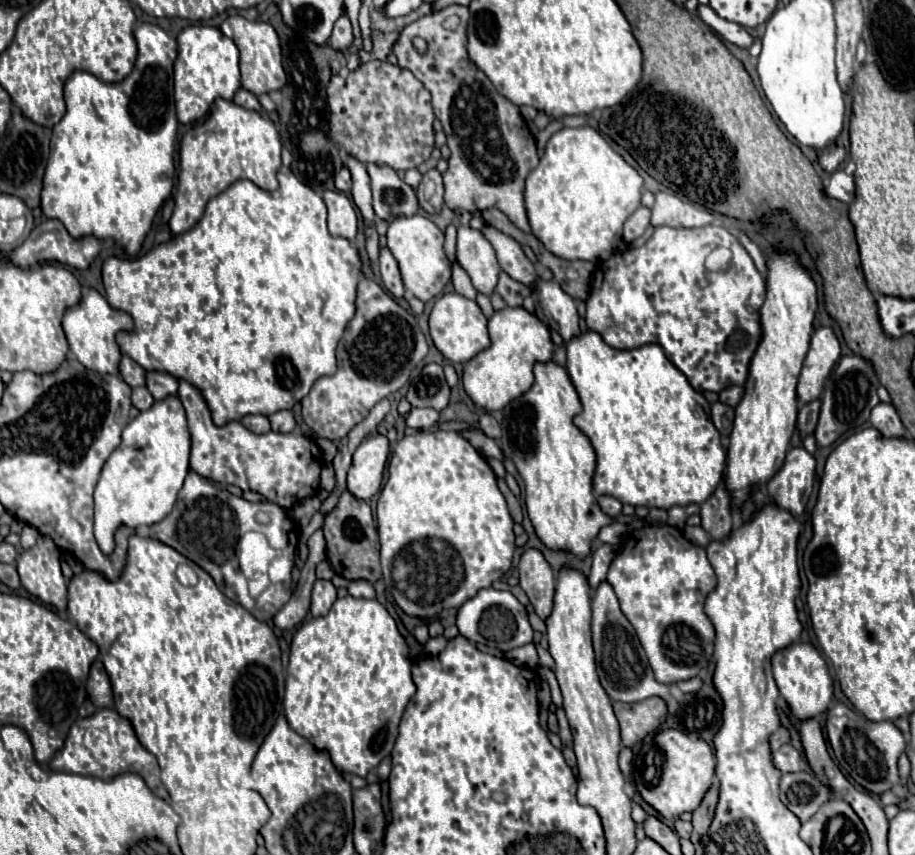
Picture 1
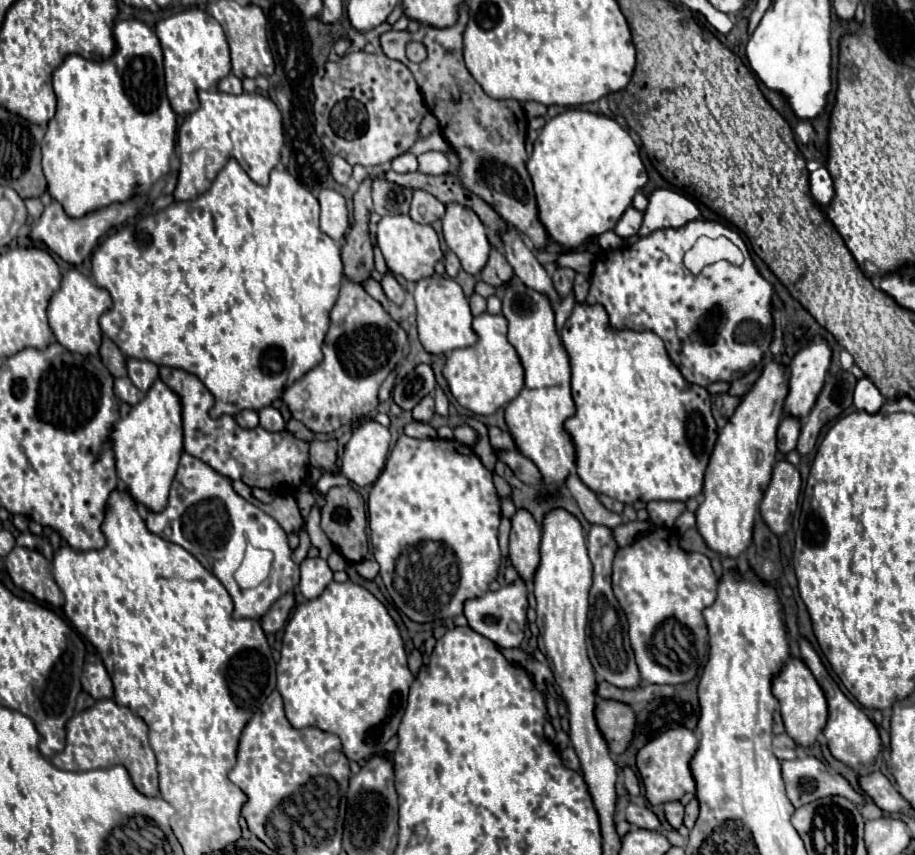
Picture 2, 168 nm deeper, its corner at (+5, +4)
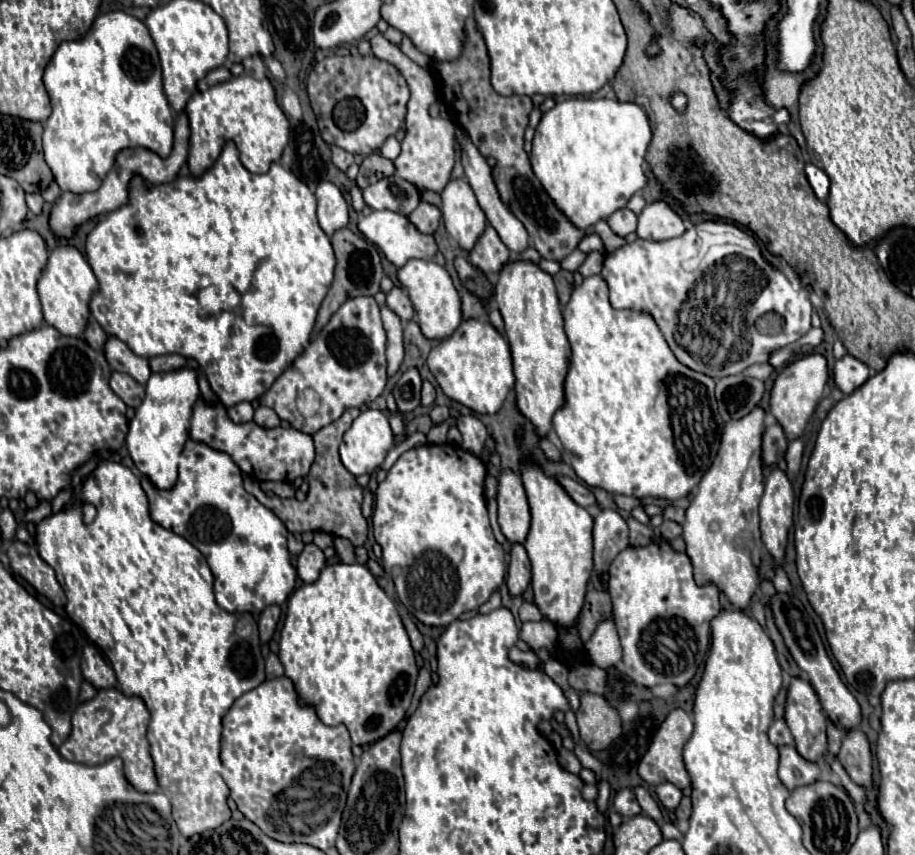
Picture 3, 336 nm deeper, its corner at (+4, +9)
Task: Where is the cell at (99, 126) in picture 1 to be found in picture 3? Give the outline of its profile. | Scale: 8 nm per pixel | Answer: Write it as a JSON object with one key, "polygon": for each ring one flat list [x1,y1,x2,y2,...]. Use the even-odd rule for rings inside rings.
{"polygon":[[126,12,100,14,80,40,62,42,46,66,44,84,52,100,52,114,44,124,44,158,62,192,94,192,114,164,114,152,122,148,146,148,162,158,172,152,174,112,162,90,158,52,146,32,146,24]]}

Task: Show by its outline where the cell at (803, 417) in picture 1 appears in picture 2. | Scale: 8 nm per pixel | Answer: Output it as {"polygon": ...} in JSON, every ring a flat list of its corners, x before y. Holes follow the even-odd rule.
{"polygon":[[785,415,785,417,781,419,779,429,777,429,777,449,779,449,779,453,787,455,789,451,795,449,799,431,801,431,801,423,799,423,797,417]]}

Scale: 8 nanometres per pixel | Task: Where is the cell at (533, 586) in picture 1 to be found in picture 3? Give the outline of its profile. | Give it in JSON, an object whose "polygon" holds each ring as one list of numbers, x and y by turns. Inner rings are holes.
{"polygon":[[502,470,498,478,498,524,510,544,524,544,526,542,526,528,530,528,530,506,526,504,526,490,522,486,522,480,510,472]]}

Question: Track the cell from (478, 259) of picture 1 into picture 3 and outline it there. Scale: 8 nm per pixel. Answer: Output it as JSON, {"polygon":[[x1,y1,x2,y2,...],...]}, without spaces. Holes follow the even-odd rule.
{"polygon":[[462,178,456,182,448,182,446,188,442,190,442,218,444,218,448,234,466,252,470,252,470,248,474,248,474,240,478,240,478,236,482,236,482,228,486,228,486,216,484,216,482,208,478,206,470,184,462,182]]}

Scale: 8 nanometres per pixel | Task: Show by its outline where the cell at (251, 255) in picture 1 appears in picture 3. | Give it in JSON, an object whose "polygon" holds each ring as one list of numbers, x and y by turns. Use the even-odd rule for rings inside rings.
{"polygon":[[228,142,224,146,216,164,210,170,206,170,200,178,190,178,190,176,176,178,168,184,154,186,152,190,148,190,140,178,134,178,130,182,130,202,100,218,94,230,88,234,86,258,100,282,98,294,90,300,90,312,98,320,98,324,110,336,118,336,138,356,154,358,162,354,180,354,184,358,196,360,206,372,212,392,226,408,232,408,242,400,246,402,258,400,262,392,266,392,266,388,270,388,270,384,274,384,274,380,290,366,290,358,292,358,290,352,294,352,294,356,300,356,308,348,310,334,314,330,314,320,334,280,334,264,336,264,330,238,326,236,326,232,322,232,316,218,316,196,310,192,304,180,300,180,278,162,274,162,266,174,248,172,238,158,238,148,234,146,234,142]]}

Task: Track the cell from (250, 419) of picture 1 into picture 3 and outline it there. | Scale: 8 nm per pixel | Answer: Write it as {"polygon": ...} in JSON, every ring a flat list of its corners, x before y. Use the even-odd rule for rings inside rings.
{"polygon":[[240,402,232,408,228,408,228,416,232,422,236,424,242,424,242,422,250,422,254,418,254,408,250,402]]}

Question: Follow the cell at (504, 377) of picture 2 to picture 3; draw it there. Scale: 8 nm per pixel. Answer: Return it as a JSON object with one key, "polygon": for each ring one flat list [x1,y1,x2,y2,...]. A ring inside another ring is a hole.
{"polygon":[[464,320,448,340,432,348,428,368,448,398,478,414,496,414,516,382,510,346,506,338,486,320]]}

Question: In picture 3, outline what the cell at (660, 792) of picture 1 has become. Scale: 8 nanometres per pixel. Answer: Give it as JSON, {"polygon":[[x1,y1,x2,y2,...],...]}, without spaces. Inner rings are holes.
{"polygon":[[672,710,668,714,668,718,662,722,662,726,658,728,648,752,644,754,644,758,640,760,640,766,638,766,638,774,642,776,642,780,646,780,648,784,652,786,658,786,658,784,664,784,664,782,670,782,678,788,688,788,690,786,690,776,684,768,684,760,682,760,682,748,684,744,690,740,694,732,694,722,692,718,684,712,684,710]]}

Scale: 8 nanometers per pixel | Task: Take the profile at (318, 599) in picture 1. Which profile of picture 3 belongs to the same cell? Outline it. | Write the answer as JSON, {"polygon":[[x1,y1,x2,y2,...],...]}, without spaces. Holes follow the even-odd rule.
{"polygon":[[306,544,296,562,296,570,302,582,310,584,310,580,318,580,318,572,322,572,324,566,326,566,326,558,322,550,316,544]]}

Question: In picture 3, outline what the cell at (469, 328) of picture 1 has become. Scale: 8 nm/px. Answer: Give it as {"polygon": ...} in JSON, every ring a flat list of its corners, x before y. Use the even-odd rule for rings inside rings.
{"polygon":[[408,260,406,266,398,270,398,280,408,290,408,296,418,312,422,334,430,340,450,338,462,322,462,302,450,274,432,260]]}

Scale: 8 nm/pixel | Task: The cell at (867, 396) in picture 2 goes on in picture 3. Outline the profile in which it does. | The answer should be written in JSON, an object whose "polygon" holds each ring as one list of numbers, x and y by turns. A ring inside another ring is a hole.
{"polygon":[[846,354,842,360,836,362,834,366,834,380,836,386,850,396,850,392,858,390,862,384,866,384,866,380,872,376,870,368,866,364,862,364,860,360,856,360,854,356]]}

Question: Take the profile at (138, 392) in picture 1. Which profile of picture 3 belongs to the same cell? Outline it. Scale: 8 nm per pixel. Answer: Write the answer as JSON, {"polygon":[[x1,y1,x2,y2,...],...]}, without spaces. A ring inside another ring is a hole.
{"polygon":[[114,372,110,378,110,388,132,408,138,408,138,404,142,404,144,386,138,384,132,376,122,374,122,372]]}

